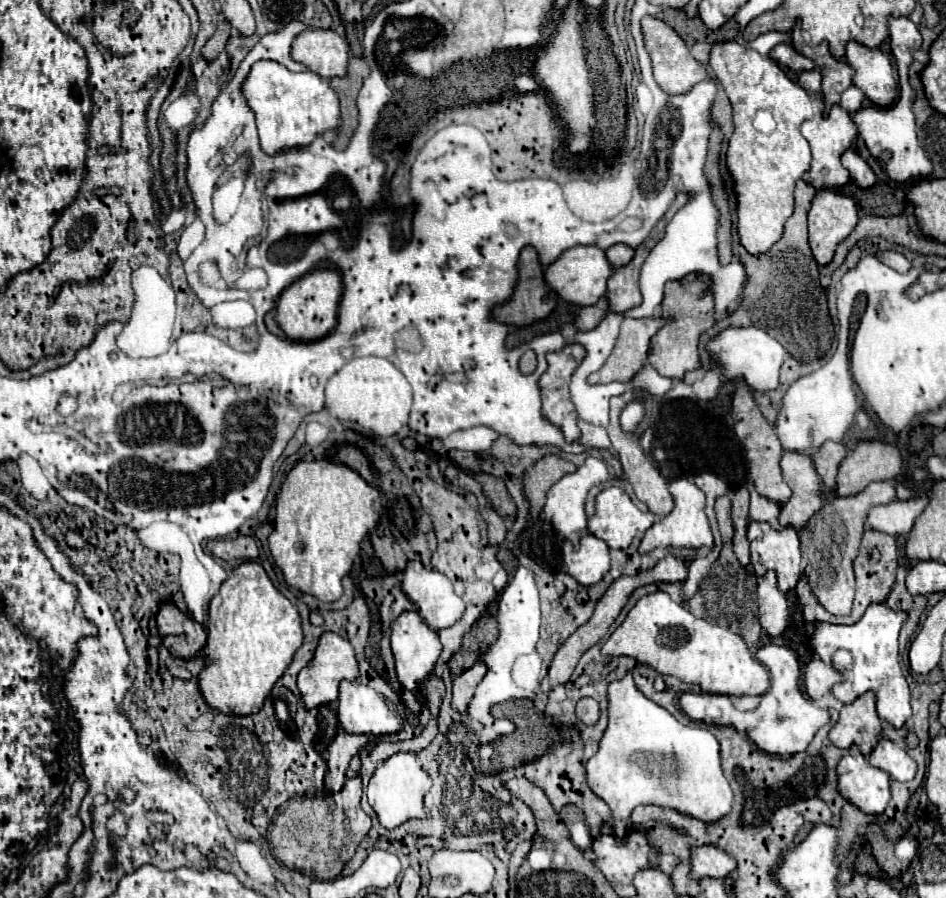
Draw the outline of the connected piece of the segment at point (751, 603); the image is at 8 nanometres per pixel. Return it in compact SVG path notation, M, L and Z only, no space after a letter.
M729 496L717 498L715 514L717 514L721 536L723 536L723 550L719 558L713 562L697 594L687 602L687 606L689 606L689 612L713 624L733 630L735 634L743 636L747 644L755 644L761 634L761 626L757 620L757 576L749 572L749 568L741 566L737 556L733 554L733 532L735 530L733 530L733 520L731 520L731 498Z

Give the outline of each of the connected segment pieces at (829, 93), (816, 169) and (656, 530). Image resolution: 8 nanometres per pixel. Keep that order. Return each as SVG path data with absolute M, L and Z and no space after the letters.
M795 30L793 32L793 46L799 54L811 58L817 68L823 74L823 100L825 108L829 110L833 104L839 102L843 90L847 90L853 84L853 68L845 60L837 60L829 54L827 42L821 42L819 46L809 46L801 34Z
M833 106L827 118L813 118L813 122L807 122L803 128L803 136L809 140L811 144L811 152L813 152L813 162L811 162L811 170L807 172L805 182L811 184L813 188L821 190L821 188L839 188L845 186L851 180L849 170L841 164L841 156L851 148L855 136L857 136L857 126L853 122L853 116L841 108L841 106Z
M675 478L669 486L673 498L675 498L675 508L671 514L667 514L661 522L653 524L639 546L639 554L645 554L653 548L713 548L713 534L709 520L705 516L705 494L695 486L692 478Z

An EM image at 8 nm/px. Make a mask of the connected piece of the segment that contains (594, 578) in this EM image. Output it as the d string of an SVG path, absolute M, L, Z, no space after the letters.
M593 534L583 536L577 546L565 540L563 562L579 584L593 586L609 572L609 546Z

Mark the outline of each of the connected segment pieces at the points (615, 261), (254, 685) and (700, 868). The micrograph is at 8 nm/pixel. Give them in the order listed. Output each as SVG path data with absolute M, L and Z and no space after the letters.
M615 244L607 250L607 258L609 258L613 268L619 268L619 266L625 266L627 262L631 262L633 254L635 254L635 250L625 246L625 244Z
M243 562L221 584L209 604L205 666L199 672L199 692L205 704L227 716L251 716L263 710L277 680L303 644L297 608L271 584L263 566Z
M697 846L691 850L691 878L727 878L737 868L737 860L717 846Z

